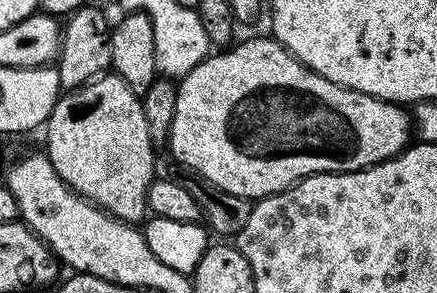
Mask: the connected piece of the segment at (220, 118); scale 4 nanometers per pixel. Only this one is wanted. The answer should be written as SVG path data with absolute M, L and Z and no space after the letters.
M277 37L250 38L247 42L231 45L221 52L214 52L211 58L192 65L181 75L177 83L178 99L176 100L175 116L171 122L168 149L174 153L178 162L183 162L187 171L193 172L213 189L220 190L223 195L230 194L233 197L245 200L257 200L267 198L273 194L279 194L282 190L289 190L294 183L301 178L307 178L313 174L345 174L348 170L367 170L378 162L386 162L394 158L406 149L410 138L410 118L405 114L403 107L397 102L386 102L382 98L374 98L370 94L362 94L359 90L350 90L346 86L338 86L332 80L320 76L305 66L300 59L294 56L291 50L287 50Z

